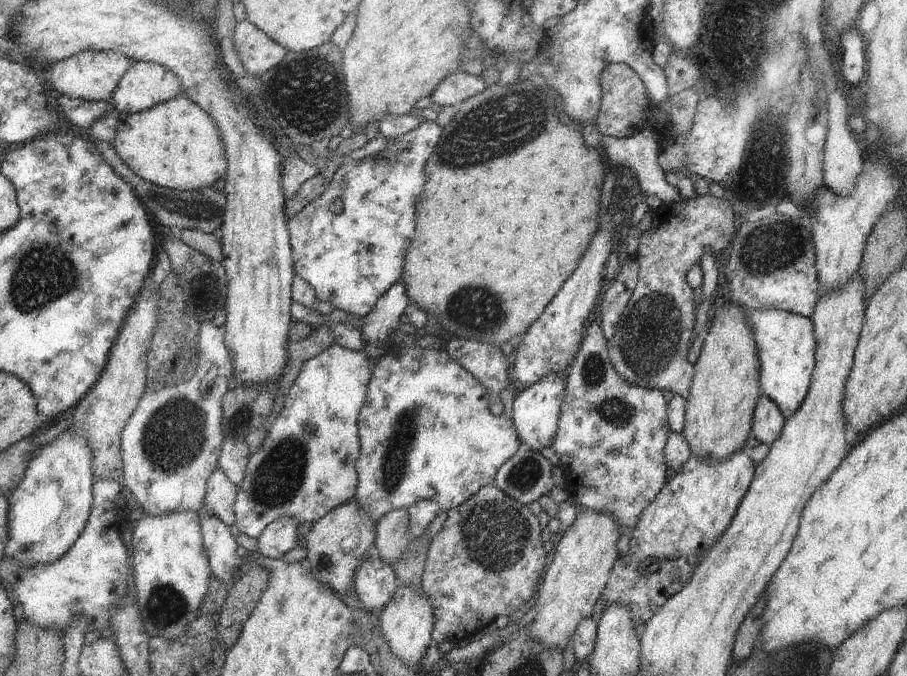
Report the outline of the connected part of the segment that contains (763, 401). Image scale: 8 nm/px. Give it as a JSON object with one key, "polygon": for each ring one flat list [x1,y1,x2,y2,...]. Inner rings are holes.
{"polygon":[[761,394,755,406,751,424,752,443,771,446,780,436,785,419,778,406]]}

